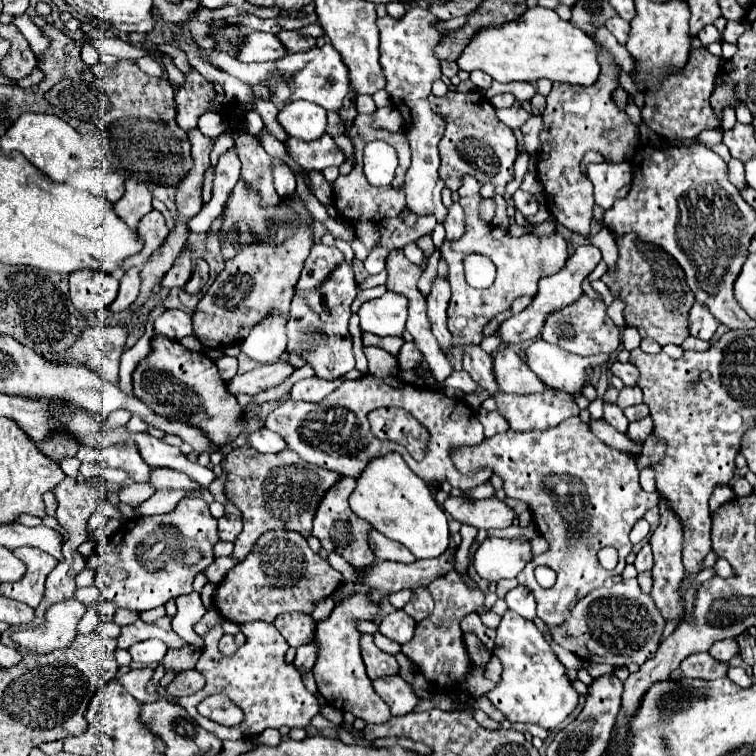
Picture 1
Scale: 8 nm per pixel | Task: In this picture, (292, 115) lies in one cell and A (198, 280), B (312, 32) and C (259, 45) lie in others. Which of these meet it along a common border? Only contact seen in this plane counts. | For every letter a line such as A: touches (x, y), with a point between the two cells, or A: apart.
A: apart
B: apart
C: apart

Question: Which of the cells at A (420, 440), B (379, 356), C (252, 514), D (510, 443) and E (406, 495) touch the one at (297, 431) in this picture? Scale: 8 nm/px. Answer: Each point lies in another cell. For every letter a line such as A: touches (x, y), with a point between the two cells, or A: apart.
A: touches (393, 440)
B: touches (383, 376)
C: touches (312, 463)
D: touches (462, 447)
E: touches (404, 462)

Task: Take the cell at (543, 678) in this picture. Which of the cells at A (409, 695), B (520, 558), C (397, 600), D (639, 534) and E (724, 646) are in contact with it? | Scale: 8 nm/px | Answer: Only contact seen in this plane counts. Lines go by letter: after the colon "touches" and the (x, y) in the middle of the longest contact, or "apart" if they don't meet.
A: apart
B: apart
C: apart
D: apart
E: apart

